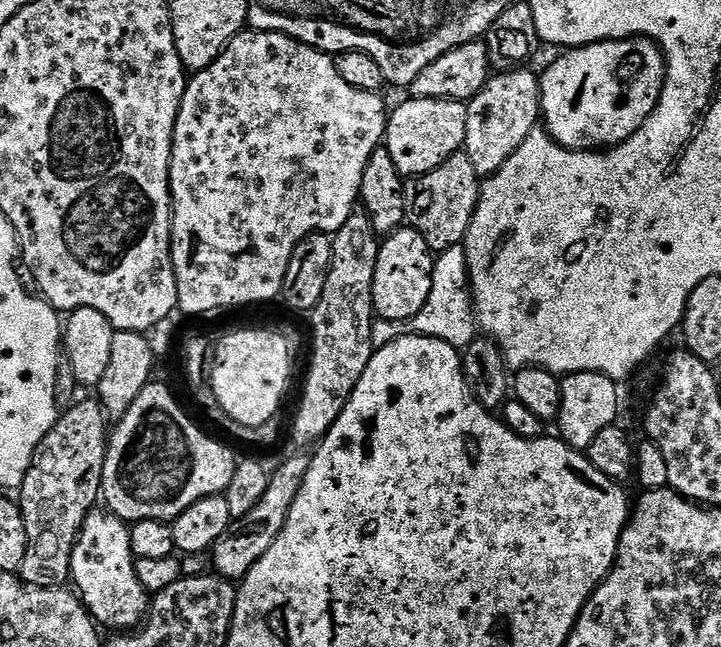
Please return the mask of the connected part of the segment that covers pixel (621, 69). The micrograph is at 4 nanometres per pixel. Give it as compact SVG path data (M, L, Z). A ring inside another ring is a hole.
M643 38L598 40L569 48L572 49L562 53L545 72L539 73L543 127L557 144L571 152L607 150L615 148L617 144L624 144L658 106L666 75L664 53L652 40Z

